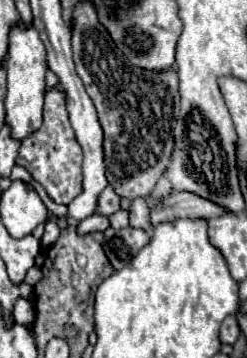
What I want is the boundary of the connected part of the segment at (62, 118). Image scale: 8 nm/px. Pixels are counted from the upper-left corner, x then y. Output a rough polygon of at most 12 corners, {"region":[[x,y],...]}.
{"region":[[59,88],[17,164],[57,204],[83,192],[83,150]]}

